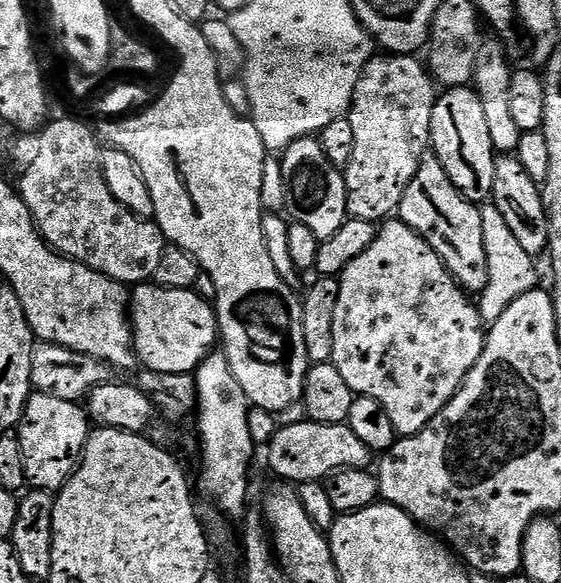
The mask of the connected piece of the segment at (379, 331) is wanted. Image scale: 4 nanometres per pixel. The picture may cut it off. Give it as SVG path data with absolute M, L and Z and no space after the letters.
M389 218L380 225L377 238L371 246L347 266L347 270L339 277L339 302L335 306L335 322L333 323L333 358L332 363L337 365L339 374L343 374L344 381L351 386L351 390L357 396L375 398L383 410L391 418L398 437L414 436L416 432L424 430L451 402L453 395L459 391L468 374L479 362L485 350L485 337L487 335L486 321L481 319L481 310L476 303L471 301L470 293L466 292L460 284L454 280L453 275L447 270L447 266L435 254L435 250L421 235L411 226L407 226L400 218Z

